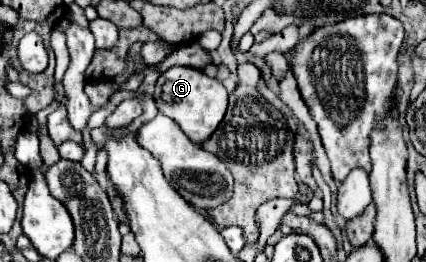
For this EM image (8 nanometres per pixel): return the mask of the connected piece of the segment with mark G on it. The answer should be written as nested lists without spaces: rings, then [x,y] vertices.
[[[175,66],[159,76],[153,96],[159,112],[173,118],[181,126],[181,130],[189,136],[191,142],[201,144],[207,140],[207,136],[215,132],[219,122],[223,120],[229,94],[219,80],[205,76],[203,70],[191,66]]]

